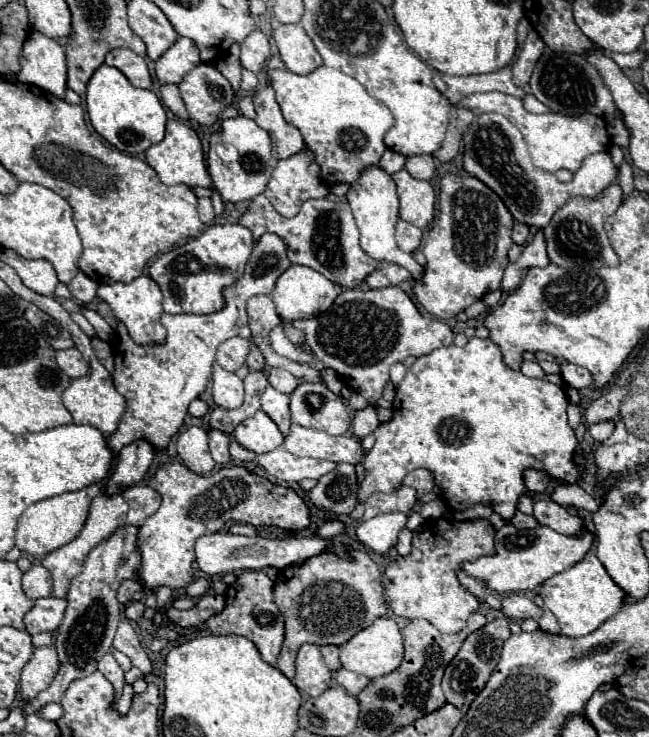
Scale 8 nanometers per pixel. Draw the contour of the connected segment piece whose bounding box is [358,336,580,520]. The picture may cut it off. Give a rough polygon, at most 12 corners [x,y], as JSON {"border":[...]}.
{"border":[[490,338],[416,358],[358,492],[426,468],[512,520],[580,474],[564,390]]}

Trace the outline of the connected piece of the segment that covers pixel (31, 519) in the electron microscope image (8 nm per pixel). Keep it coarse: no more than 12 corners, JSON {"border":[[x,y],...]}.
{"border":[[96,484],[28,506],[16,548],[42,558],[82,530]]}

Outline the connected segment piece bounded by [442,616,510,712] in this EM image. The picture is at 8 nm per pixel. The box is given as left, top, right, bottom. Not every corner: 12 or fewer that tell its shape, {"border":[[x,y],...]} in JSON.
{"border":[[498,616],[464,640],[446,666],[442,692],[468,710],[506,638]]}

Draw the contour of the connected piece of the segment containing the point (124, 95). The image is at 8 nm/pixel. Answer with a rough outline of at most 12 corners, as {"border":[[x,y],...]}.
{"border":[[102,64],[88,82],[92,128],[124,154],[160,142],[152,90]]}

